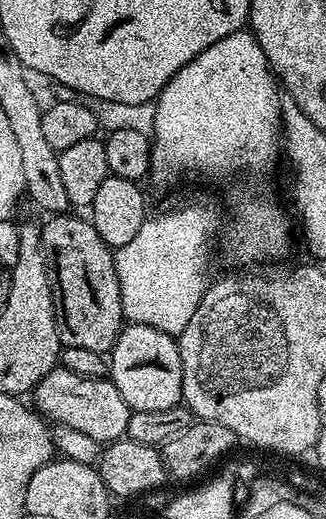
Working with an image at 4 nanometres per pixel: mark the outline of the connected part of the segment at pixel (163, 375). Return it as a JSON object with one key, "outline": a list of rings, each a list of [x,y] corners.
{"outline":[[[127,323],[109,352],[109,378],[132,411],[146,413],[180,406],[183,403],[183,374],[176,336],[161,333],[161,329],[153,329],[153,325]]]}

